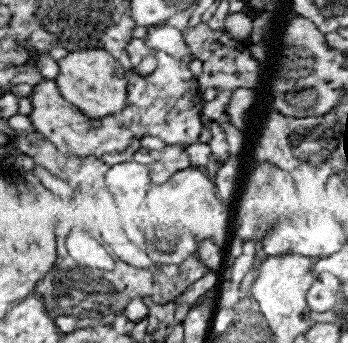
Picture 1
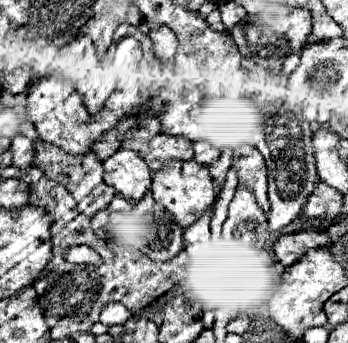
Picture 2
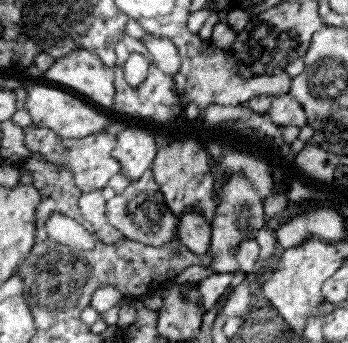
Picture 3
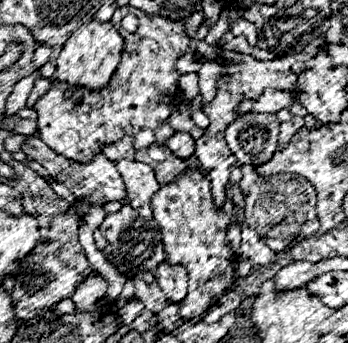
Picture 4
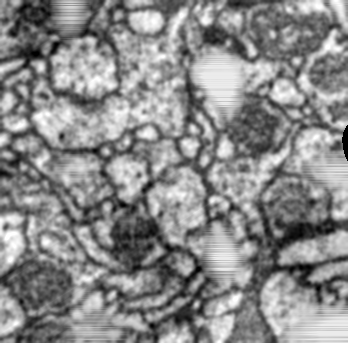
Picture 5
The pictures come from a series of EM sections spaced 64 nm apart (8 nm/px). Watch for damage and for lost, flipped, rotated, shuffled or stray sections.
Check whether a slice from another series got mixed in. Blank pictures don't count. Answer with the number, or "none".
none

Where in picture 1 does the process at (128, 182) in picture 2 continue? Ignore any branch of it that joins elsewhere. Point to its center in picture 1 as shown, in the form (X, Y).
(129, 180)

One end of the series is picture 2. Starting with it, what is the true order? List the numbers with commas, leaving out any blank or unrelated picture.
2, 3, 1, 5, 4

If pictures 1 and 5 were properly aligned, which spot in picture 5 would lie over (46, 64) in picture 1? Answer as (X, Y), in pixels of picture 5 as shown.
(37, 60)

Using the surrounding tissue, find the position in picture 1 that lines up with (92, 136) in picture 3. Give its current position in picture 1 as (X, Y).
(83, 159)

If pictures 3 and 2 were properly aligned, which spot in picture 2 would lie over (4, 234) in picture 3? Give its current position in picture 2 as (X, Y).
(13, 257)

